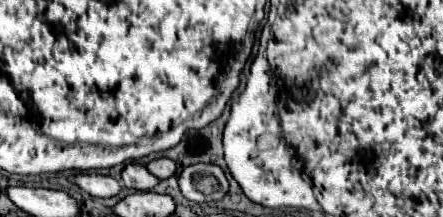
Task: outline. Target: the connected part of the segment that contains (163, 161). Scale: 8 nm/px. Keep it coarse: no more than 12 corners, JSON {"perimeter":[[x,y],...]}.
{"perimeter":[[157,158],[147,164],[159,180],[171,178],[177,164],[169,158]]}

